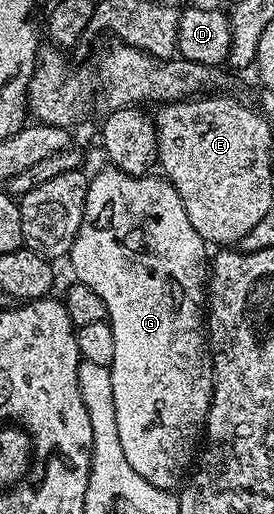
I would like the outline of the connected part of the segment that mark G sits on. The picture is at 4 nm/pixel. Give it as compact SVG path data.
M106 166L103 172L92 176L90 188L86 191L86 209L82 222L78 237L70 247L68 263L74 267L73 279L77 283L88 286L88 290L96 290L96 294L104 298L112 338L116 338L116 358L112 358L109 369L112 374L112 402L116 402L116 434L120 434L120 446L124 449L124 458L128 458L128 466L132 466L132 470L136 470L136 474L140 474L140 478L144 478L152 486L167 490L177 489L183 483L191 467L192 457L199 447L206 415L210 409L210 399L214 393L214 367L208 351L208 336L204 331L204 301L208 296L207 241L202 240L200 234L196 234L196 230L192 230L192 222L188 222L184 202L180 202L180 194L176 194L169 180L158 174L130 176L113 166Z

